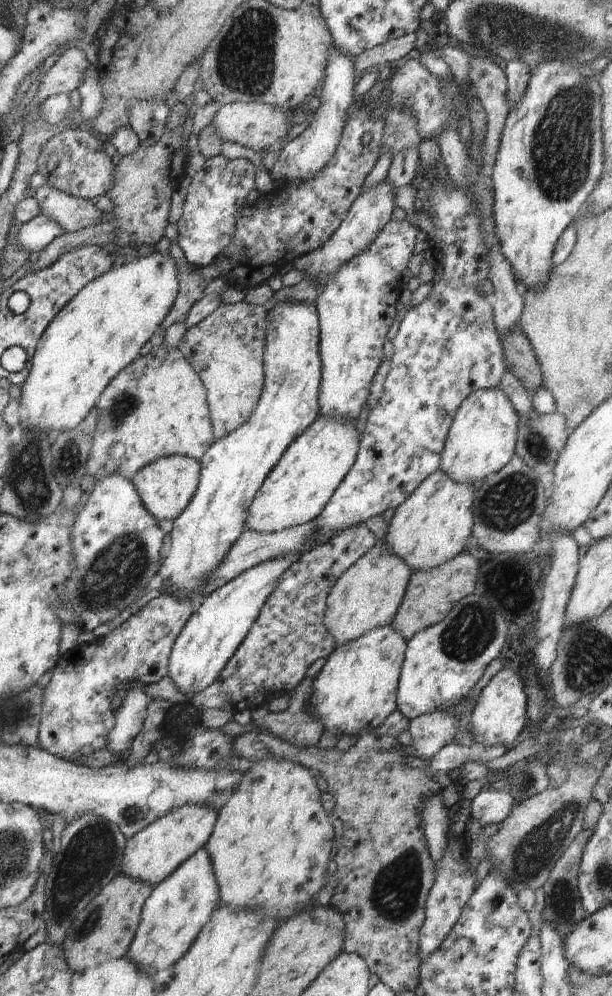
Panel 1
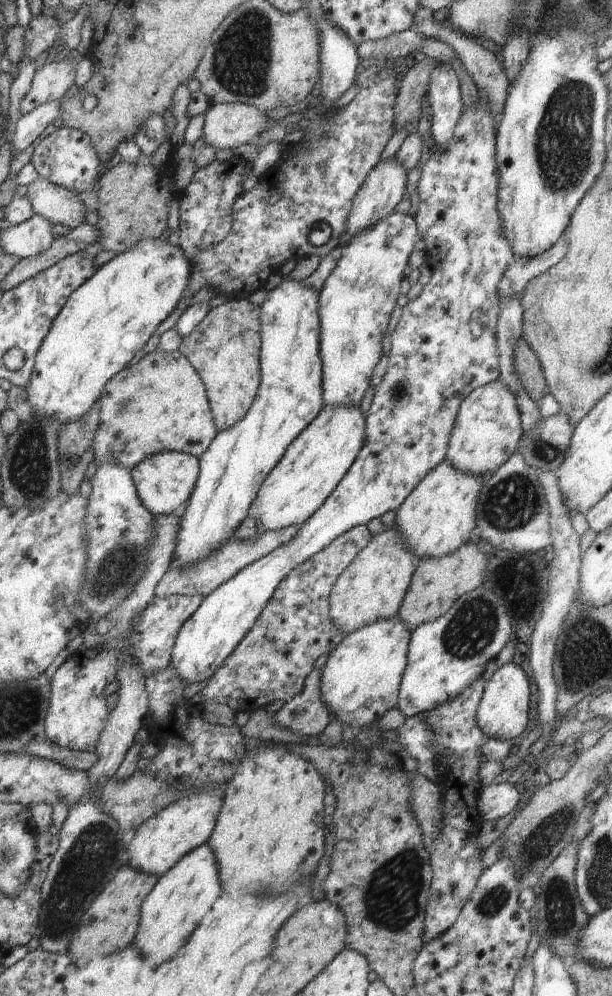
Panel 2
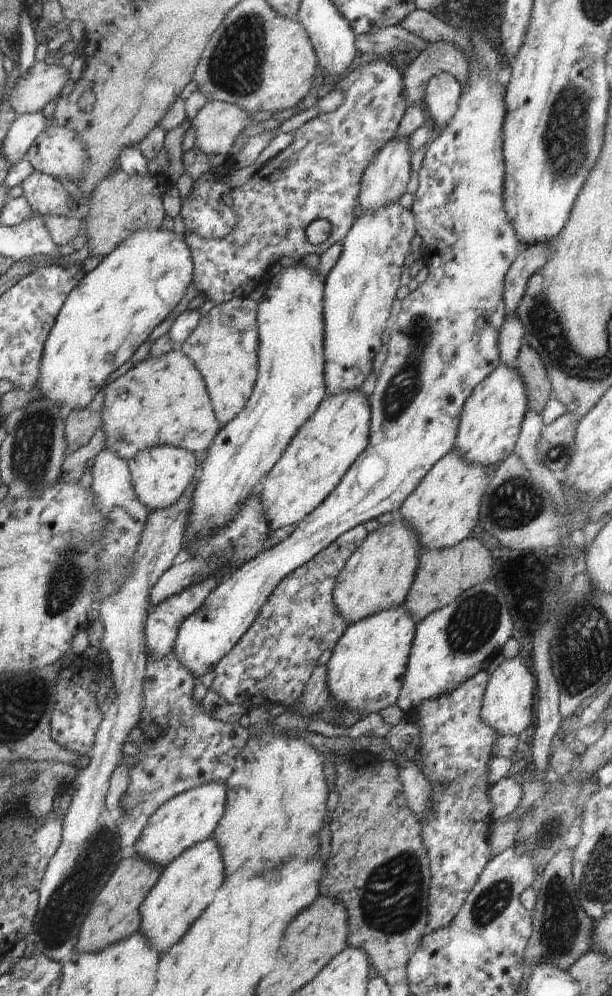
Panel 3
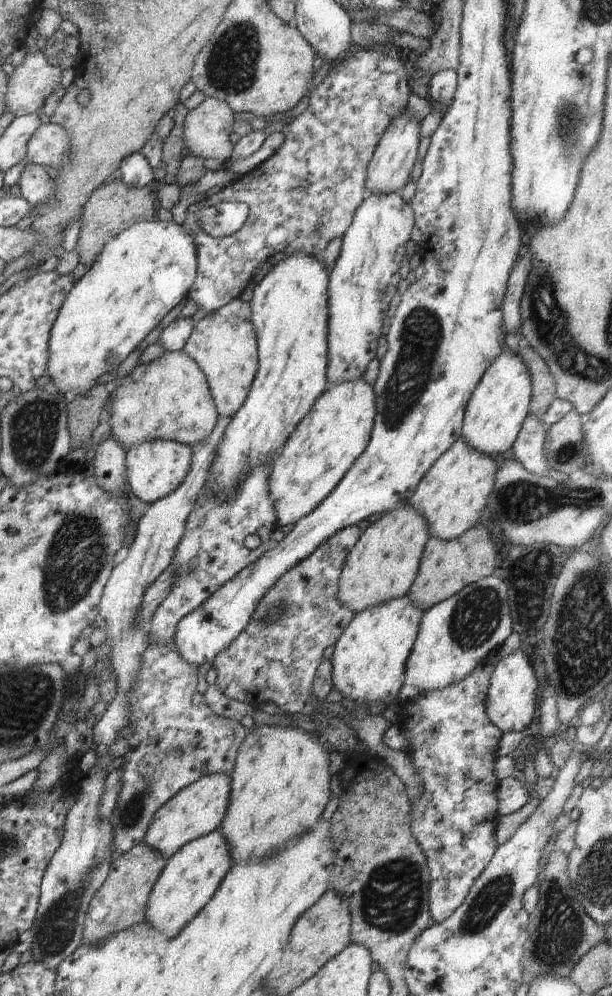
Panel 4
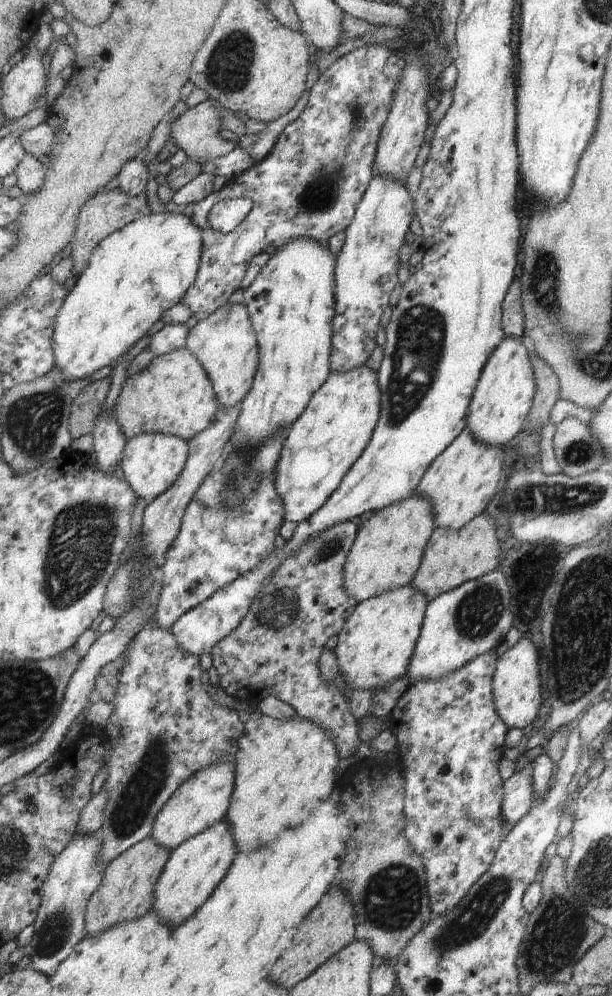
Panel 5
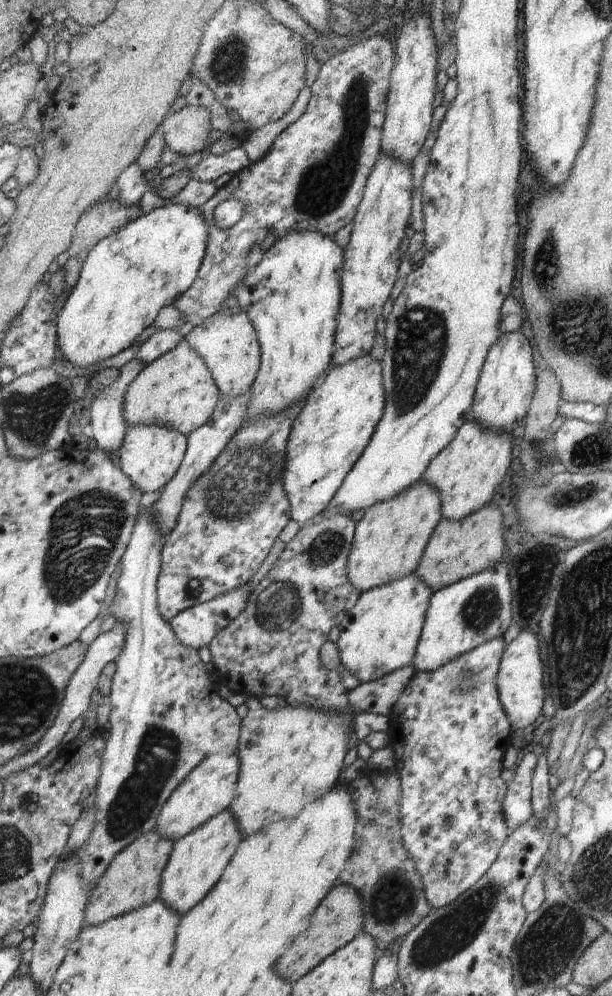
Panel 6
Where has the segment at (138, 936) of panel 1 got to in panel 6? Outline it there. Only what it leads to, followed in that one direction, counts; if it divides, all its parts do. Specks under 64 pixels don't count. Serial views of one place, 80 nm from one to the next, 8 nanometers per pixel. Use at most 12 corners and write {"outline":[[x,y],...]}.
{"outline":[[229,810],[173,843],[159,899],[180,914],[220,880],[240,842]]}

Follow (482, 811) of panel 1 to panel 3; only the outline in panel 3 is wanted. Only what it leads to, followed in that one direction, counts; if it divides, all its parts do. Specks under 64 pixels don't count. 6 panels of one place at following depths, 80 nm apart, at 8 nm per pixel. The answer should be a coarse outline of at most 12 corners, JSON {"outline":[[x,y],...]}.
{"outline":[[508,776],[490,785],[490,816],[497,821],[516,810],[523,792]]}

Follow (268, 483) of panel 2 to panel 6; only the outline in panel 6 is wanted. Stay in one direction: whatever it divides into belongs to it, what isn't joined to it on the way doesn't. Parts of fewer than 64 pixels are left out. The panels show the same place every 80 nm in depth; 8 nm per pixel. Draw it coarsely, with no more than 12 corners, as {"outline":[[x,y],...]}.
{"outline":[[381,361],[332,366],[292,423],[290,519],[326,510],[384,405]]}

